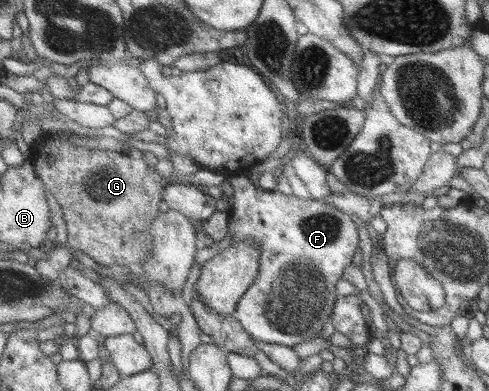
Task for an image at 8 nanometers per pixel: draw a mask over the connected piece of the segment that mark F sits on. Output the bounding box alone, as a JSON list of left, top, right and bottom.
[227,174,359,347]

